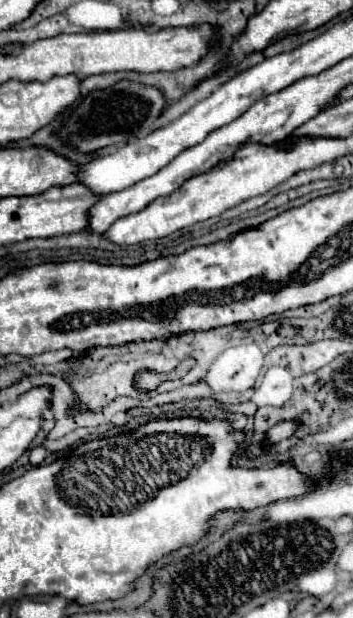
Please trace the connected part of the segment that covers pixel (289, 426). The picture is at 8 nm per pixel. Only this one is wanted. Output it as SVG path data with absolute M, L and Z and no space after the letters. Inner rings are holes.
M283 421L283 423L277 423L275 427L271 427L269 431L267 431L267 443L273 443L273 445L277 445L277 443L281 443L283 439L289 439L291 435L293 435L293 431L297 429L297 421Z

